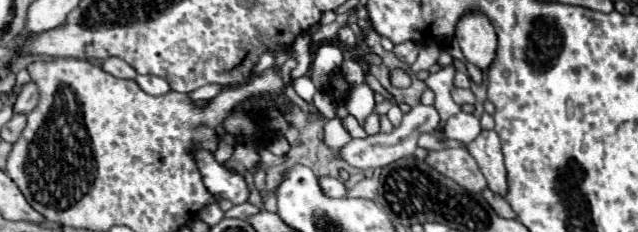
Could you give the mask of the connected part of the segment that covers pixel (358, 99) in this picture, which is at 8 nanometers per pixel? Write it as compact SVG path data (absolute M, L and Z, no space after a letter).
M361 83L359 87L355 87L351 93L349 93L349 99L345 103L347 111L353 113L359 123L363 123L363 119L373 111L375 107L375 99L373 99L373 89L367 85L367 83Z

